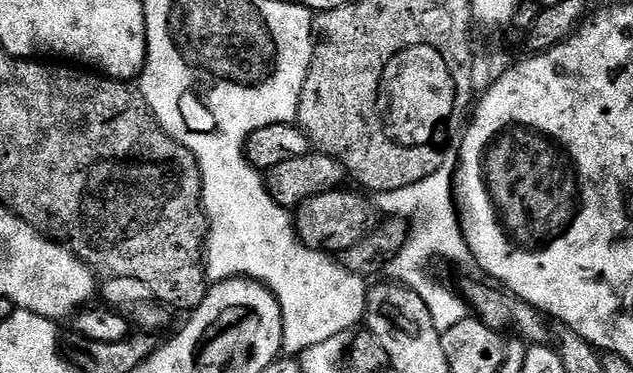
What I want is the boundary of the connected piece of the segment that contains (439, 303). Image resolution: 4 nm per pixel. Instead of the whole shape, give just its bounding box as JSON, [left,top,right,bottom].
[373,157,472,330]

